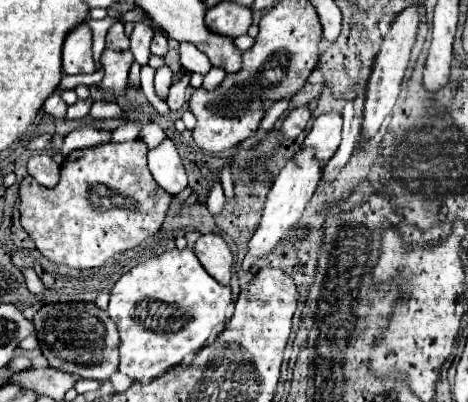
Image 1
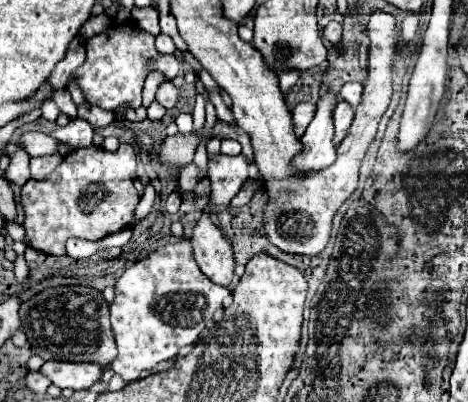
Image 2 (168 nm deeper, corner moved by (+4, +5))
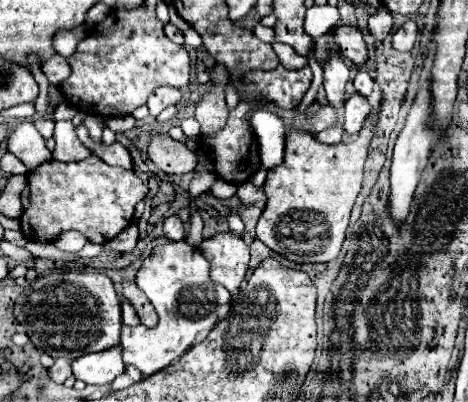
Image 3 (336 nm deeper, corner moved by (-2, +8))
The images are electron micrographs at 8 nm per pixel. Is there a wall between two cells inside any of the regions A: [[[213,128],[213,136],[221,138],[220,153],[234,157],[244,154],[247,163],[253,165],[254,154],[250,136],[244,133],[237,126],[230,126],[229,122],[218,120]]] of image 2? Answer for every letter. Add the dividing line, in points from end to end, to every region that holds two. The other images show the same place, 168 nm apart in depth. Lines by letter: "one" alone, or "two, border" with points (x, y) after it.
A: two, border (221, 139), (233, 138), (241, 146), (243, 152)

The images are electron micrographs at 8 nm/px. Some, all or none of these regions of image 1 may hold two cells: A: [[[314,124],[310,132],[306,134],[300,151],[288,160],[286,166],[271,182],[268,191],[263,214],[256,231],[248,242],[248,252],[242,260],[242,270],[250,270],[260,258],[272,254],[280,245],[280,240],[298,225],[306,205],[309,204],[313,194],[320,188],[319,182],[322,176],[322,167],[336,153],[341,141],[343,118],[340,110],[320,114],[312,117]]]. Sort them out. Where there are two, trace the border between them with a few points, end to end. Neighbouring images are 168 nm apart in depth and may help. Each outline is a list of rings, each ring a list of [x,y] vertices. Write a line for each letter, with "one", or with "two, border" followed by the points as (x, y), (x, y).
A: two, border (300, 151), (305, 148), (311, 148), (314, 157), (323, 164)

